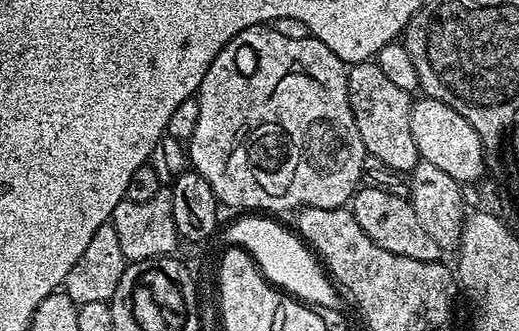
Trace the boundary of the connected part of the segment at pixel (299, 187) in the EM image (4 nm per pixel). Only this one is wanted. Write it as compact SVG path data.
M269 24L252 26L239 32L239 36L231 39L223 48L223 52L219 52L219 56L215 56L215 60L211 60L211 68L207 68L207 76L203 76L201 87L196 92L199 120L196 121L195 132L187 140L188 165L196 170L199 176L203 176L203 180L207 180L207 184L211 184L217 201L222 207L230 206L233 210L239 210L237 212L273 212L269 210L296 212L302 206L334 210L345 206L358 189L359 183L362 181L360 178L363 178L363 171L366 169L365 162L367 163L365 145L359 136L359 128L355 128L355 116L351 112L349 89L347 88L348 79L349 71L346 63L341 62L339 56L335 56L335 52L331 52L331 48L327 48L327 44L323 44L315 37L290 40L289 37L283 36Z

